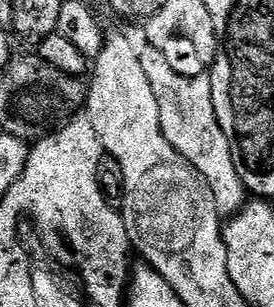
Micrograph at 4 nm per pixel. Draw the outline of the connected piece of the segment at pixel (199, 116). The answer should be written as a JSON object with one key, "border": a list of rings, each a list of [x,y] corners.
{"border":[[[145,46],[140,51],[142,69],[150,80],[150,89],[154,89],[154,97],[158,97],[158,113],[162,117],[162,133],[202,177],[206,177],[206,185],[210,185],[210,193],[214,193],[214,201],[221,216],[231,217],[243,209],[246,192],[238,177],[238,169],[234,169],[234,157],[230,153],[230,141],[226,141],[226,133],[222,133],[222,125],[218,125],[218,117],[214,113],[214,97],[212,81],[207,74],[194,77],[182,77],[168,62],[158,49]]]}

